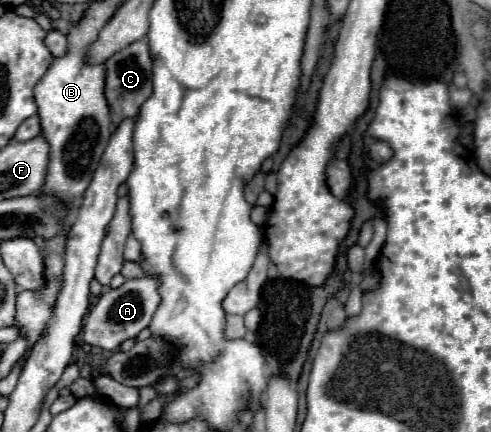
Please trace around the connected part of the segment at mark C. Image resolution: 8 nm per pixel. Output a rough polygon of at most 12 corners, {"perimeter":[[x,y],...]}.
{"perimeter":[[144,40],[106,60],[112,120],[136,118],[152,94]]}

